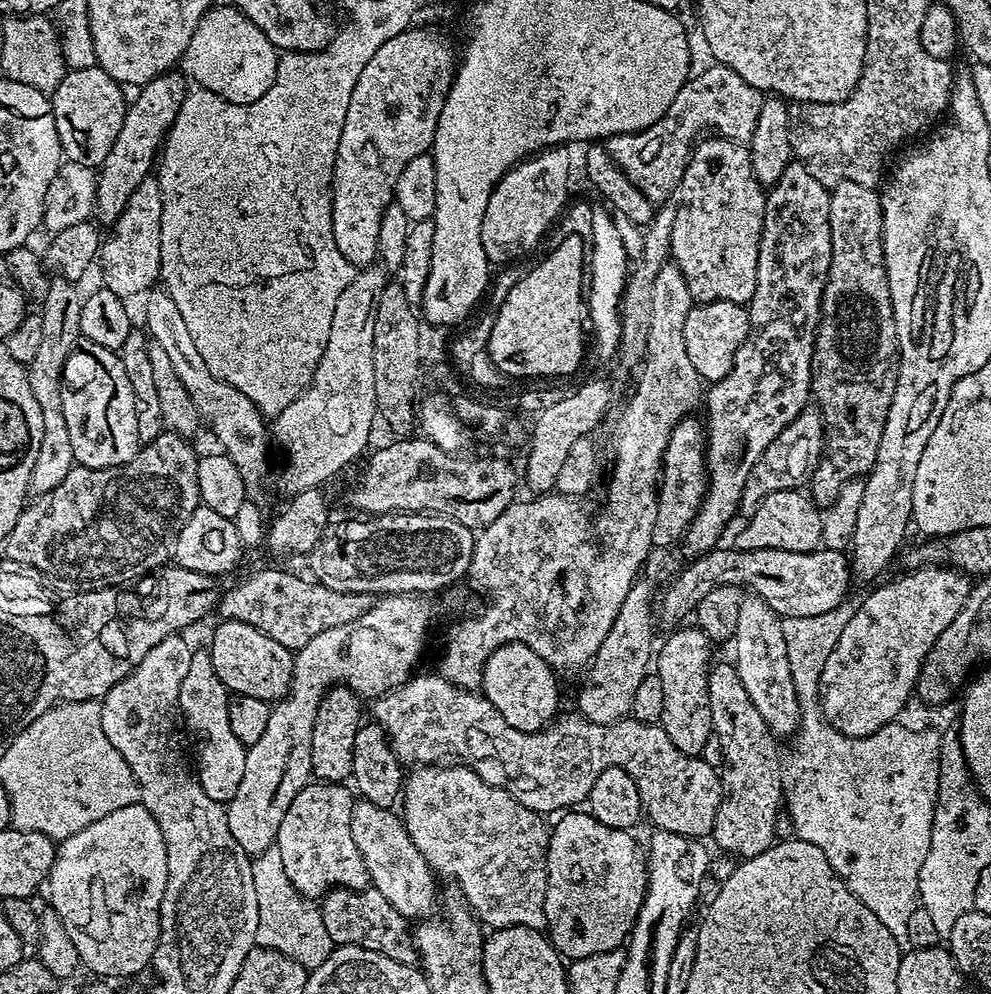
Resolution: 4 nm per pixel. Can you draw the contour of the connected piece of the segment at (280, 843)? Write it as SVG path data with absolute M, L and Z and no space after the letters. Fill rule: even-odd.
M309 782L290 802L290 810L286 810L286 818L282 818L282 826L278 826L275 848L282 854L282 866L286 866L286 878L300 891L305 898L323 898L334 888L367 888L370 881L366 863L362 860L357 843L351 834L351 814L354 796L347 792L343 783Z

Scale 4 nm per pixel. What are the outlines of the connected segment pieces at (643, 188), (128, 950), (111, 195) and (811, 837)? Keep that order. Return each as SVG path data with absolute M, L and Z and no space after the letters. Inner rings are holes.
M713 63L712 68L693 75L678 90L674 102L649 128L641 132L624 132L621 136L609 136L606 147L610 158L638 186L640 195L659 206L669 203L680 187L688 158L694 147L692 128L716 128L727 140L751 141L754 126L758 122L758 110L762 110L765 97L742 74L734 74L724 64Z
M131 804L130 806L122 806L122 810L114 810L114 814L106 814L106 818L98 818L98 822L90 822L90 826L86 826L82 830L78 830L78 834L70 834L64 840L59 841L56 849L56 857L54 858L54 866L50 870L46 881L46 893L48 892L47 903L58 914L58 918L62 918L62 926L66 926L66 930L70 933L70 938L74 942L74 946L78 949L80 955L80 963L85 969L89 968L92 972L97 972L97 977L108 978L104 976L136 976L143 968L147 969L154 958L154 950L160 944L160 907L162 906L162 898L166 894L166 882L168 881L168 867L166 866L166 842L162 838L162 830L158 830L158 822L154 822L154 814L150 814L150 810L146 810L143 804Z
M169 70L146 82L137 92L136 101L128 104L128 112L122 122L122 130L118 138L114 138L114 146L110 146L110 154L101 162L95 173L97 192L95 215L100 215L99 223L111 226L122 214L126 202L130 202L130 194L138 190L138 186L153 175L154 161L161 151L162 145L172 129L174 118L178 118L178 110L186 95L185 77L179 71Z
M847 598L829 613L818 614L817 617L794 617L783 621L783 628L786 640L786 646L789 652L790 672L793 675L794 686L797 688L797 698L800 700L800 724L795 733L796 749L792 752L792 757L786 760L786 816L792 819L792 828L795 839L802 842L810 842L810 846L818 846L822 854L826 854L826 862L839 876L846 882L846 886L852 891L858 899L861 900L874 914L878 914L878 922L894 934L894 942L898 942L901 950L910 949L910 933L906 931L906 925L910 922L910 914L921 903L919 894L919 870L922 869L922 862L925 861L930 849L930 834L934 826L934 814L936 813L936 799L938 798L938 782L940 781L940 770L942 761L940 761L940 736L932 728L907 728L901 722L893 722L884 728L879 728L874 734L866 737L850 737L839 732L834 725L825 719L820 706L820 675L822 668L826 664L826 658L832 650L835 643L838 642L839 635L842 634L843 627L846 626L850 618L858 613L861 601L859 599Z

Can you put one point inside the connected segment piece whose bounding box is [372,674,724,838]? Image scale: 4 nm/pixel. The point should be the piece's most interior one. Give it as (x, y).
(552, 770)

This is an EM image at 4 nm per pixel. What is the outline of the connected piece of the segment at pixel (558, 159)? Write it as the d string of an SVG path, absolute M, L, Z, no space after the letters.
M564 146L544 149L516 164L496 184L496 189L492 192L492 203L483 214L482 224L483 252L491 265L506 266L515 263L516 258L530 251L539 242L556 216L563 213L567 205L572 168L572 160L568 151L570 150Z

